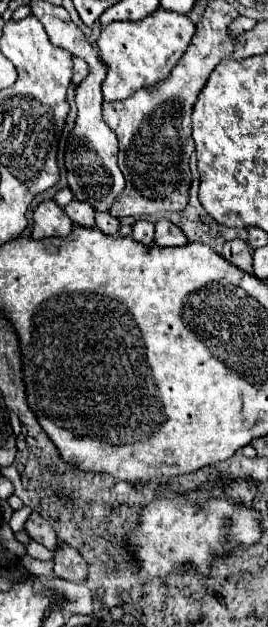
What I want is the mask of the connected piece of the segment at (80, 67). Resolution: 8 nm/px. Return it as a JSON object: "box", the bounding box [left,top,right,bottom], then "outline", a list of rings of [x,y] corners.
{"box":[72,58,88,84],"outline":[[[72,58],[72,62],[74,62],[74,76],[72,76],[72,82],[74,84],[80,84],[82,82],[82,78],[86,78],[86,74],[88,74],[88,66],[86,66],[86,62],[82,62],[82,58]]]}

